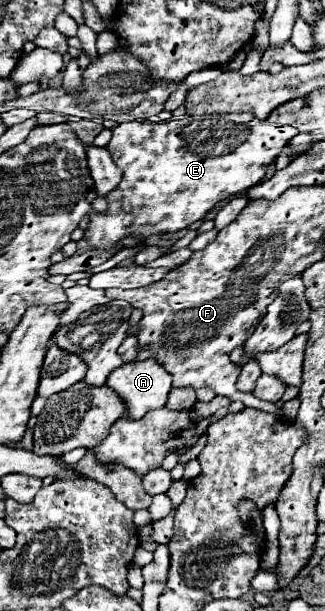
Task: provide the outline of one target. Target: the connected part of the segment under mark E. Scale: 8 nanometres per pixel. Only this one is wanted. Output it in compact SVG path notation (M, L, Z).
M229 113L229 115L211 115L211 117L191 117L181 115L169 123L151 123L151 121L131 121L121 123L111 129L113 137L107 149L113 155L115 165L123 171L121 183L105 195L107 209L103 213L93 211L89 215L89 227L85 231L85 241L99 251L119 249L125 237L135 237L145 241L153 235L173 235L181 229L187 229L197 219L203 219L205 213L215 207L219 201L239 195L249 187L257 185L267 171L267 165L273 163L287 141L297 135L295 127L289 125L271 125L259 121L247 113Z

